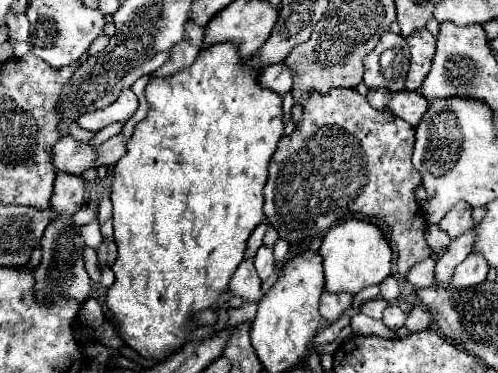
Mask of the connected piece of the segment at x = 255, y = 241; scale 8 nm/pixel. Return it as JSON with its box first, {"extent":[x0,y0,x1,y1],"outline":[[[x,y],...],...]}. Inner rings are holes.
{"extent":[244,223,266,259],"outline":[[[262,223],[262,225],[258,225],[258,227],[254,229],[254,233],[252,233],[252,235],[250,235],[250,239],[248,239],[248,247],[246,247],[244,259],[252,259],[252,257],[256,255],[256,251],[258,251],[258,249],[260,249],[260,245],[262,245],[264,233],[266,233],[266,225],[264,225],[264,223]]]}

